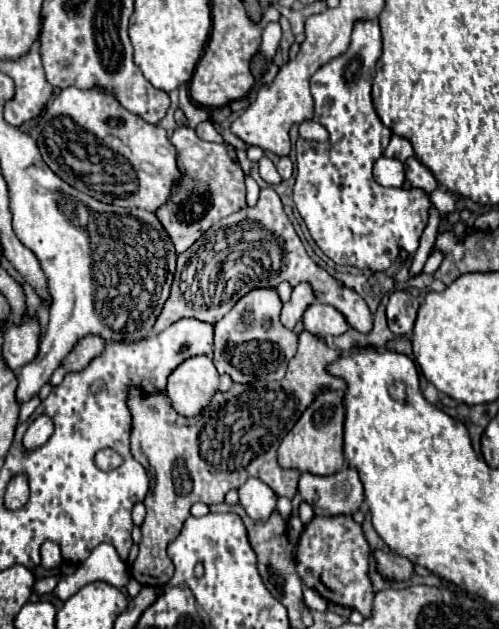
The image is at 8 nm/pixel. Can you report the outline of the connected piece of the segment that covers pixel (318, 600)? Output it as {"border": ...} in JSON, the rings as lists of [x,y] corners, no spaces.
{"border":[[[305,589],[303,591],[303,599],[305,599],[305,605],[309,609],[317,609],[317,611],[327,611],[327,601],[313,589]]]}

